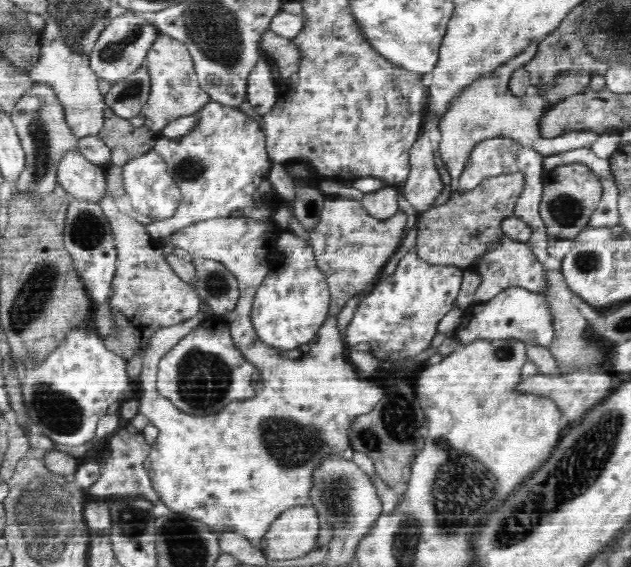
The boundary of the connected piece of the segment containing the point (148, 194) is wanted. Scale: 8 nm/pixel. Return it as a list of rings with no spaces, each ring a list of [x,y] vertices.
[[[154,149],[130,158],[122,167],[122,176],[126,195],[132,206],[141,213],[143,223],[164,220],[176,212],[182,199],[180,190],[168,174],[166,161]]]

